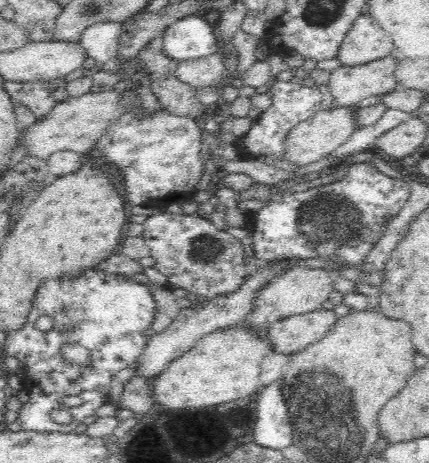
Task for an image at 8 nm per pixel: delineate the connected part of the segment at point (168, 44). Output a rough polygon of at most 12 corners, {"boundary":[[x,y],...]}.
{"boundary":[[201,16],[163,32],[163,51],[179,63],[221,52]]}

